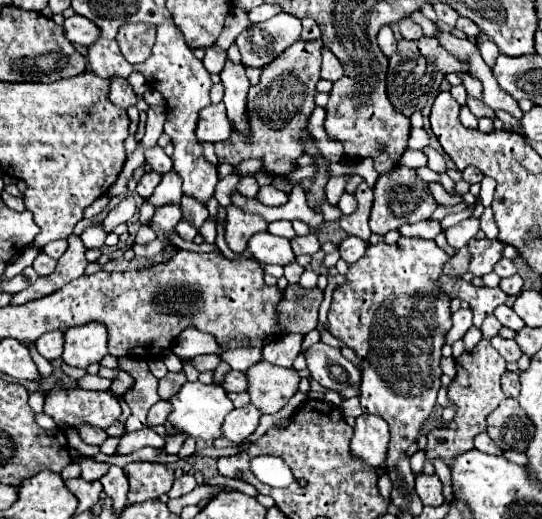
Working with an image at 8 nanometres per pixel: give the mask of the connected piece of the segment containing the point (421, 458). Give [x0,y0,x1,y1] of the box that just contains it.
[410,436,426,475]

